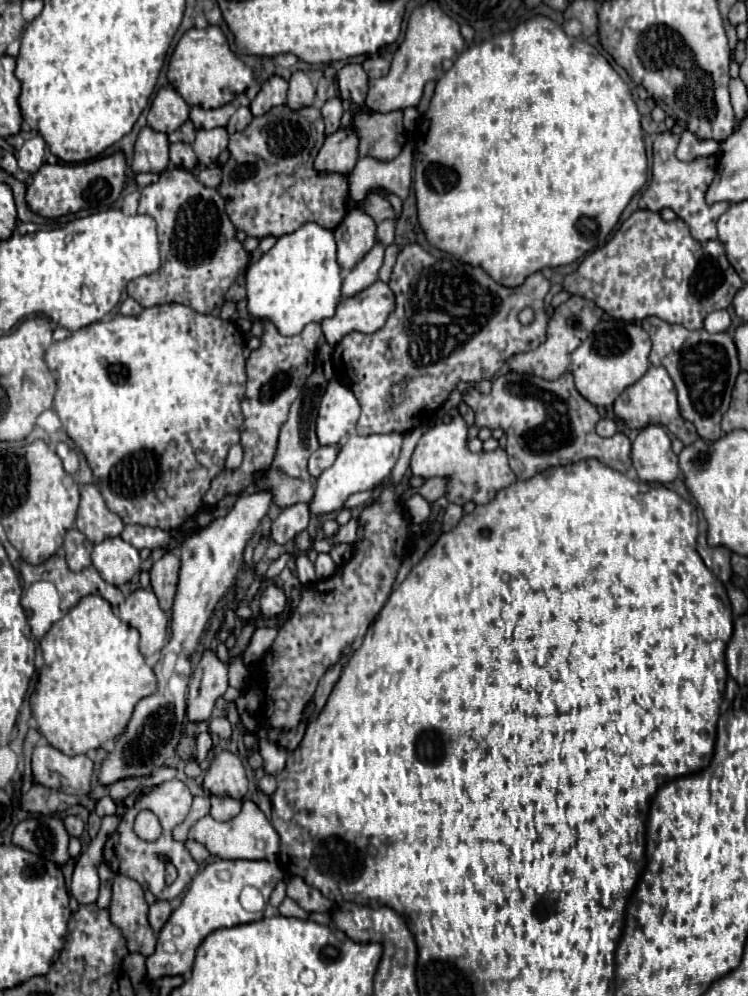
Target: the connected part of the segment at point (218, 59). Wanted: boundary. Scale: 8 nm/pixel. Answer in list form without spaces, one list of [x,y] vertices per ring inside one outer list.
[[[207,26],[201,30],[191,28],[181,36],[171,56],[167,78],[189,106],[219,108],[233,102],[251,86],[253,70],[231,52],[229,42],[219,26]]]

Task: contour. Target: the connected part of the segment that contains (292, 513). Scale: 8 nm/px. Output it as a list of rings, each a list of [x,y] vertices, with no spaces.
[[[295,504],[289,508],[283,508],[279,518],[271,526],[271,538],[277,544],[287,544],[291,542],[299,532],[307,530],[311,520],[309,504]]]

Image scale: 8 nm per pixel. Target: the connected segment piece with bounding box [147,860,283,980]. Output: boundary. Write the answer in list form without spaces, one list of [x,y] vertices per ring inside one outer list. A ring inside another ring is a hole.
[[[217,860],[217,862],[207,864],[193,878],[189,892],[181,900],[181,906],[171,914],[171,918],[167,920],[163,930],[159,932],[157,950],[153,956],[147,958],[149,980],[157,980],[161,976],[177,976],[177,974],[185,974],[187,970],[191,970],[199,944],[211,932],[215,932],[219,928],[231,928],[231,926],[239,926],[239,924],[247,924],[247,922],[263,918],[263,912],[257,912],[257,914],[245,912],[239,904],[239,894],[241,894],[243,886],[249,884],[249,886],[259,888],[263,892],[263,898],[269,900],[271,890],[275,888],[275,884],[281,878],[283,878],[281,866],[277,862],[271,864],[269,860]],[[165,940],[175,942],[175,946],[177,946],[175,954],[167,954],[161,948],[161,944]]]

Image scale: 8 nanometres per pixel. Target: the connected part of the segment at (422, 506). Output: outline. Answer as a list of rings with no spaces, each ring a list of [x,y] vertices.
[[[413,494],[411,498],[405,500],[405,510],[407,510],[411,522],[421,524],[421,522],[429,516],[429,502],[427,502],[423,496]]]

